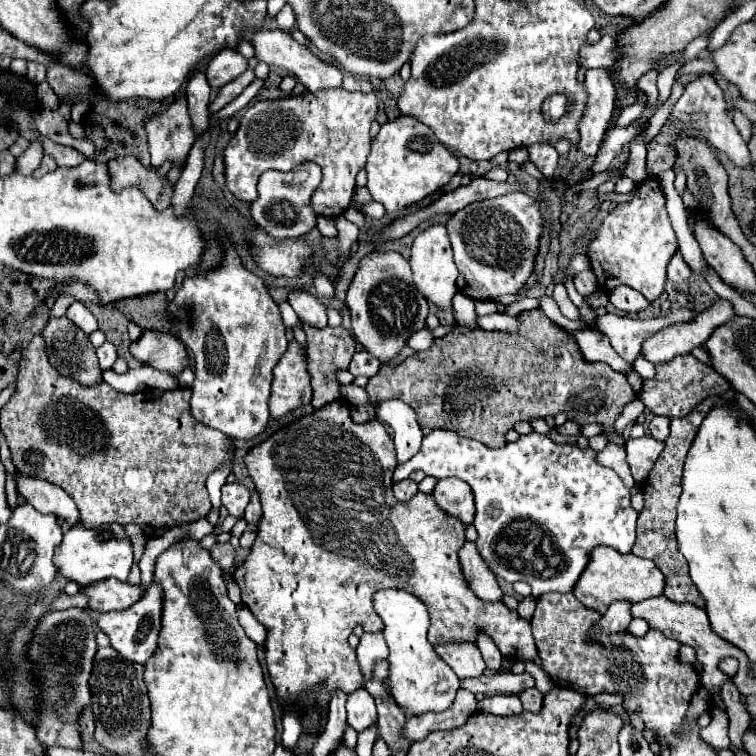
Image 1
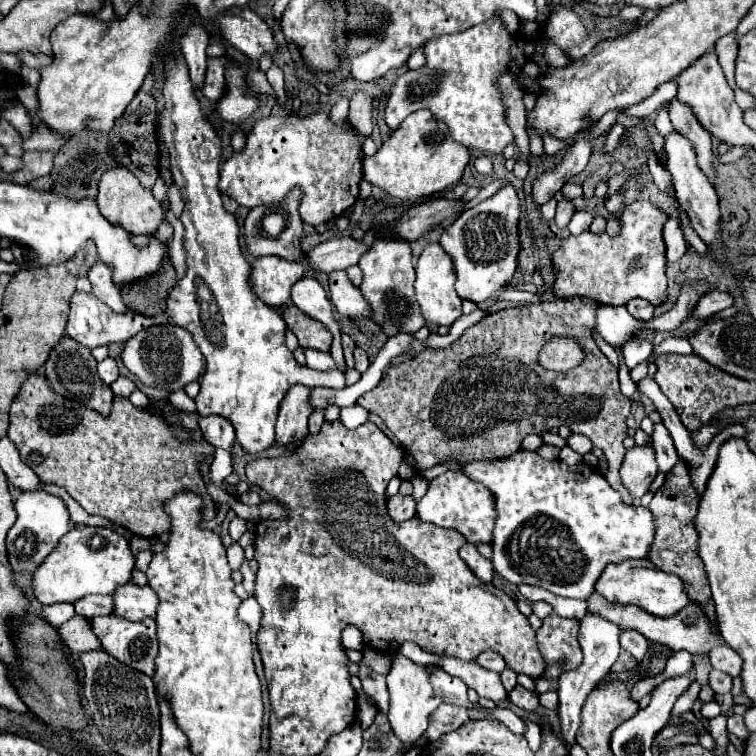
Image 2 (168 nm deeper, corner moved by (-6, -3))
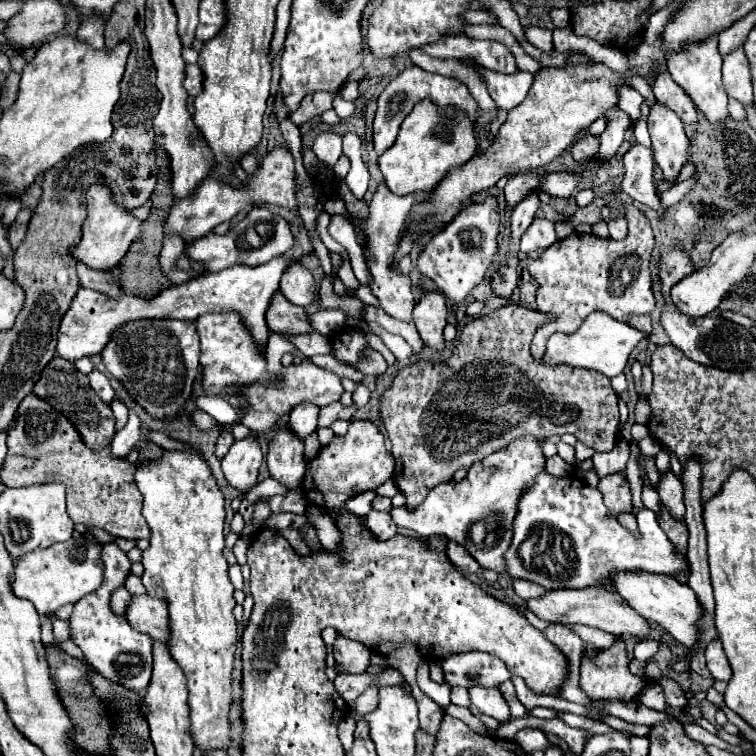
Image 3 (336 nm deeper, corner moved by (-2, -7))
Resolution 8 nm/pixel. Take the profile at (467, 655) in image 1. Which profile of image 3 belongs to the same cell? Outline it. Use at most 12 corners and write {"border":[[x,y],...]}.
{"border":[[470,688],[472,706],[500,724],[510,708],[496,688]]}

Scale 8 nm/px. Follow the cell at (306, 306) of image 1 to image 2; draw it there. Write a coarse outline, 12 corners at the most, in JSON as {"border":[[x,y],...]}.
{"border":[[316,278],[292,286],[292,302],[332,332],[332,358],[347,368],[332,302]]}

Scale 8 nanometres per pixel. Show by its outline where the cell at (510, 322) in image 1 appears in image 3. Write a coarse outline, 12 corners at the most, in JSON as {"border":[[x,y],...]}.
{"border":[[424,292],[414,324],[424,344],[444,350],[446,300]]}

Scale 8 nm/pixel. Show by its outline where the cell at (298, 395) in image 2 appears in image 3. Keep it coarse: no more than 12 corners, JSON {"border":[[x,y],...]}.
{"border":[[278,428],[266,454],[268,472],[298,490],[306,470],[304,444]]}

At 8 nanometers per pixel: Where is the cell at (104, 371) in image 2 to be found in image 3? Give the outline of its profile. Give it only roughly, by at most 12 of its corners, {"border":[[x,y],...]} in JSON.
{"border":[[98,370],[88,374],[90,388],[110,404],[114,390],[110,380]]}

